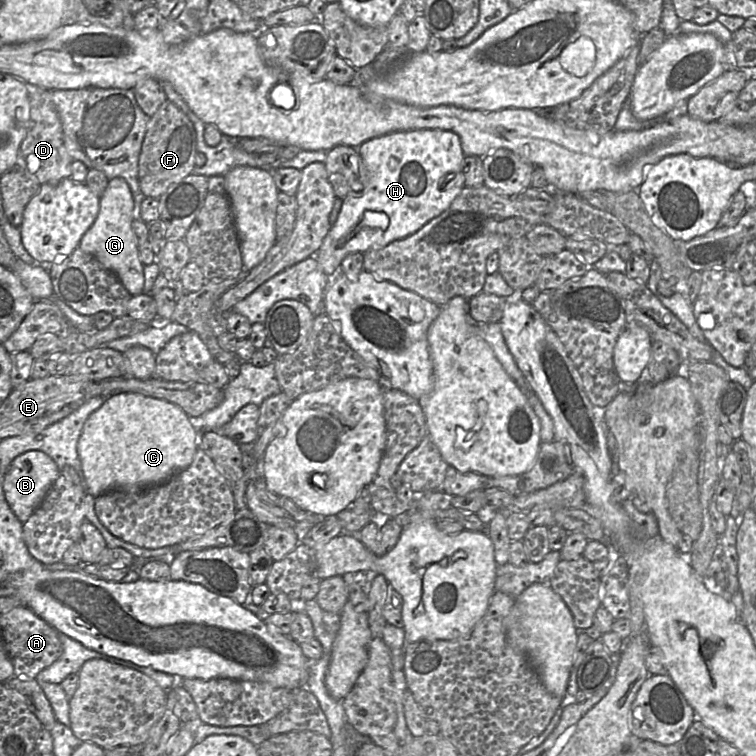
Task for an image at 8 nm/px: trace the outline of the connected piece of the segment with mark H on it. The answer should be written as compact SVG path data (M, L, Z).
M452 131L391 132L365 141L358 147L358 153L359 181L365 188L364 194L360 197L348 194L342 200L337 220L314 255L328 277L339 272L341 262L348 254L378 250L412 235L446 210L465 187L465 155L459 136Z

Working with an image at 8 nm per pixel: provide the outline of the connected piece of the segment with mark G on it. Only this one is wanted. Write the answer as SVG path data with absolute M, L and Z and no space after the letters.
M121 177L109 180L100 197L98 215L82 236L78 248L94 255L102 265L112 271L132 295L140 295L144 288L144 264L139 258L139 246L132 230L134 199L128 183Z

